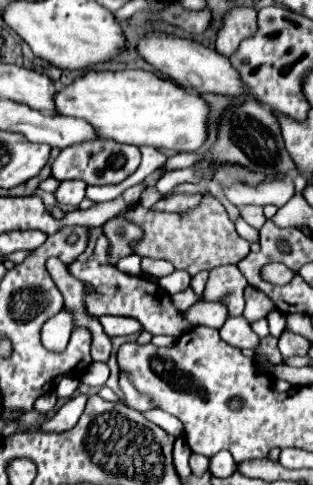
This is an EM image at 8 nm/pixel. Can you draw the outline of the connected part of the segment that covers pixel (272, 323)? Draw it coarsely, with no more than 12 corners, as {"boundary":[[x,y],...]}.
{"boundary":[[281,311],[267,316],[270,334],[279,338],[285,329],[285,316]]}

